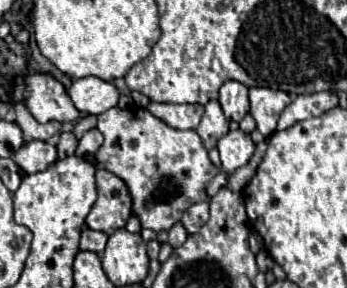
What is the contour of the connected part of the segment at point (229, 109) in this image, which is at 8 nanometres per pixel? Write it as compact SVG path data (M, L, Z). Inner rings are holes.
M226 81L220 89L218 97L224 115L230 121L242 121L250 111L250 99L248 99L248 87L244 87L238 81Z

